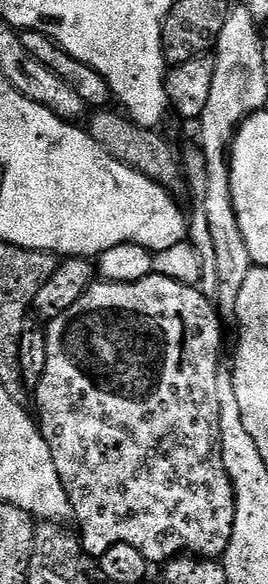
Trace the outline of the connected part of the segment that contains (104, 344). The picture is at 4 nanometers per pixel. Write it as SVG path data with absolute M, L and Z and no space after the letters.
M157 274L133 284L93 282L90 290L86 290L86 294L82 294L82 298L78 298L78 302L66 310L66 314L58 314L58 318L47 321L46 374L42 374L42 382L34 389L35 415L38 417L40 433L50 446L50 454L54 454L54 466L58 466L58 478L62 478L66 498L70 498L74 528L85 557L99 558L106 554L106 550L110 550L110 546L125 544L134 546L134 550L138 550L138 554L142 554L149 565L163 566L185 554L192 558L216 560L229 545L234 531L235 492L222 460L222 438L219 436L217 377L222 365L220 347L224 344L220 323L222 317L215 303L204 297L199 287L183 285L182 282Z

